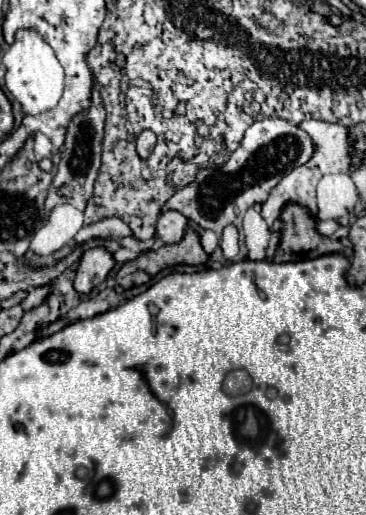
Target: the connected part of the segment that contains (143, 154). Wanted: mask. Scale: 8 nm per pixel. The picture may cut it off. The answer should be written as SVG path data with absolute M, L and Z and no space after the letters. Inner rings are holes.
M142 131L142 133L138 135L136 143L138 143L136 147L138 147L140 159L148 159L150 153L152 153L152 149L154 149L154 145L156 145L156 135L154 135L152 131Z

